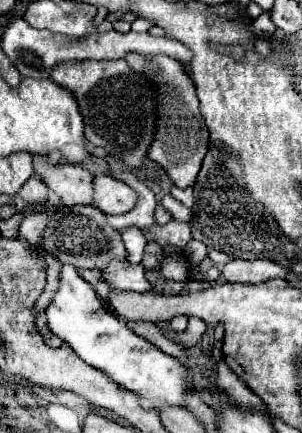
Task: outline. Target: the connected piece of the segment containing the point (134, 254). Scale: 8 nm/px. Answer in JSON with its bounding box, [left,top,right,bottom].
[123,226,147,263]

